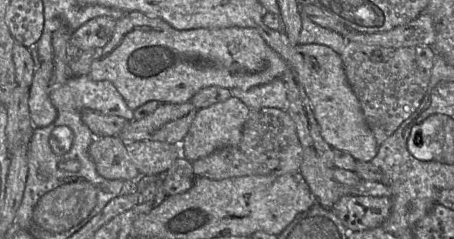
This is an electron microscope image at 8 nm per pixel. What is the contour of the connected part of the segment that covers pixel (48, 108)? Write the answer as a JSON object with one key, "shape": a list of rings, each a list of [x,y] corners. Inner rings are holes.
{"shape":[[[54,61],[40,62],[40,66],[35,67],[28,98],[29,114],[35,128],[47,127],[57,117],[57,110],[49,98],[53,70]]]}

